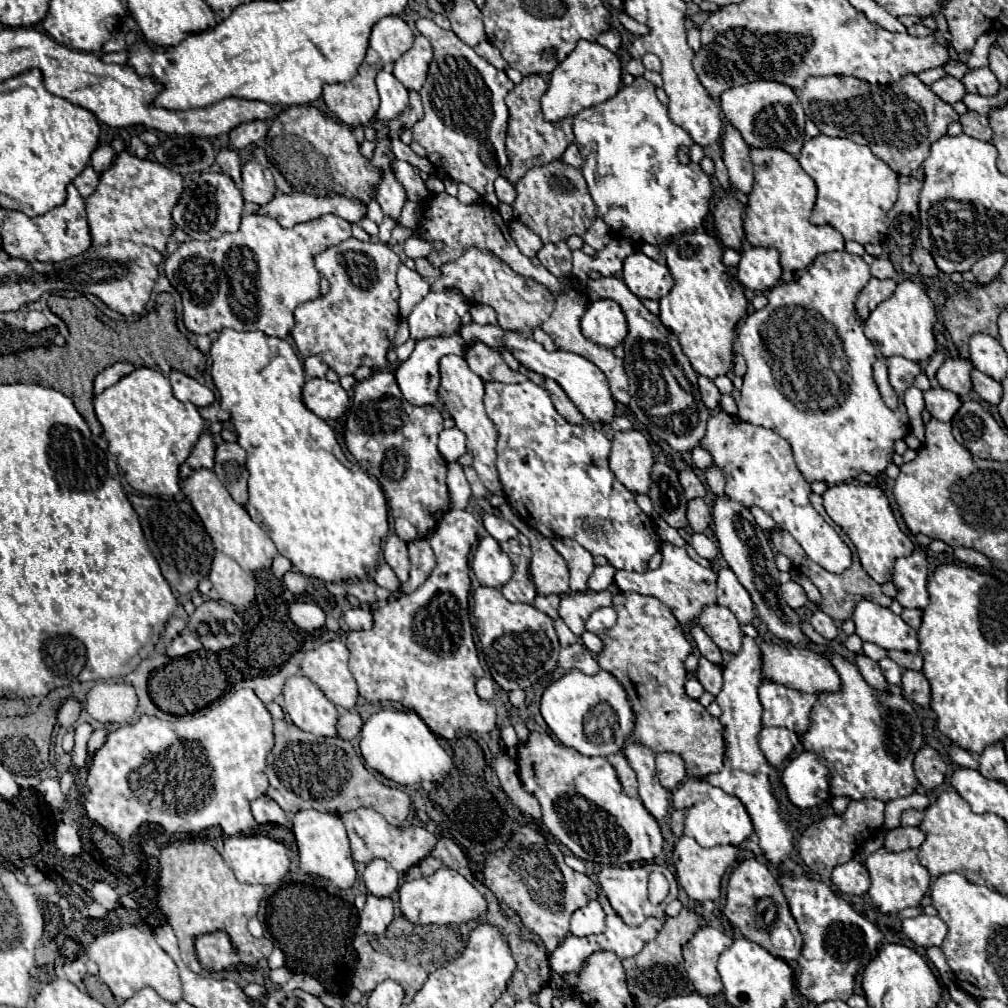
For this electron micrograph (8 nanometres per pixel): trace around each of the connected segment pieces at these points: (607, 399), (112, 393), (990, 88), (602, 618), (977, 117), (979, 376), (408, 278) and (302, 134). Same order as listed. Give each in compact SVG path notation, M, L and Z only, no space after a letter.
M469 322L469 324L463 324L459 328L459 334L467 342L467 346L473 346L473 344L481 342L481 344L485 344L489 348L499 350L499 352L509 350L519 360L519 364L525 366L527 370L537 372L537 374L541 374L545 378L555 380L565 390L565 394L571 398L571 402L581 410L581 414L589 422L603 422L603 424L609 424L611 422L613 412L615 412L615 400L613 400L613 396L609 392L605 374L593 362L585 360L583 356L573 354L573 352L565 352L565 350L547 352L539 342L533 340L533 336L525 336L525 334L513 332L513 330L503 330L499 324L477 324L477 322Z
M141 366L131 374L127 374L125 378L121 378L115 386L97 394L95 412L109 442L109 452L117 458L117 464L123 470L125 480L135 490L147 496L165 496L165 494L173 496L179 492L179 466L187 460L193 446L197 444L197 438L205 422L191 402L181 402L173 396L167 376L163 376L159 370Z
M989 68L969 70L961 82L965 84L967 92L979 96L995 96L999 90L999 80L995 78L995 74L991 74Z
M609 606L609 608L597 608L591 616L589 616L589 620L587 620L587 630L589 632L593 632L593 634L601 634L601 632L605 632L605 630L609 630L613 624L615 624L615 618L617 618L617 614L615 614L615 610Z
M967 112L961 116L961 126L963 126L963 132L967 136L973 136L973 138L979 138L983 142L989 142L991 136L993 136L993 130L989 126L989 120L977 112Z
M973 370L971 380L973 380L975 392L977 392L985 402L989 402L989 404L993 404L993 406L997 406L997 404L1001 402L1001 398L1003 398L1003 386L1001 386L997 380L993 380L991 376L987 376L987 374L979 372L979 370Z
M401 264L397 270L397 284L401 290L401 298L399 298L399 308L403 310L401 316L407 318L413 306L431 290L431 286L417 270L411 270L405 264Z
M289 106L269 122L265 138L267 158L279 168L279 172L297 190L309 194L347 194L347 198L359 198L369 202L377 186L375 166L361 156L359 144L351 134L351 128L329 114L323 114L315 106Z

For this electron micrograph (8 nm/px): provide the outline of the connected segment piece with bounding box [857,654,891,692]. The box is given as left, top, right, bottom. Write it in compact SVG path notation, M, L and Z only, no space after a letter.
M857 654L857 666L859 666L859 670L861 670L865 682L867 682L871 688L875 688L875 690L879 690L879 692L891 692L889 682L883 678L883 672L879 670L879 664L877 664L875 660L867 658L865 654Z

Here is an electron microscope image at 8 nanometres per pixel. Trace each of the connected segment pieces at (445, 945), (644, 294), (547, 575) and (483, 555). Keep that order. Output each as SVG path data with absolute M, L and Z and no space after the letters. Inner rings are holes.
M397 916L387 928L387 934L381 934L379 938L359 934L355 938L353 946L357 950L357 964L353 968L353 984L365 994L371 992L379 982L391 978L405 988L405 1002L411 1002L427 976L441 964L447 964L461 954L467 946L467 940L469 938L453 926L415 926L407 918Z
M635 252L623 262L623 280L637 298L661 300L673 288L673 278L667 266Z
M505 514L519 530L531 540L531 574L539 594L567 594L569 592L569 568L563 556L553 548L551 540L539 534L535 528L525 526L517 514Z
M491 536L479 540L479 546L473 554L471 568L479 584L491 588L505 586L513 574L513 564L509 556L499 548L499 544Z

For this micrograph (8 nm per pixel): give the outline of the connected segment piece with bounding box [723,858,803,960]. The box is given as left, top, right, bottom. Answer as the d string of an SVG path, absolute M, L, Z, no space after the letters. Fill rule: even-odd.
M747 858L747 860L739 862L739 866L733 870L733 874L729 878L729 886L727 886L726 891L726 904L723 912L729 918L729 922L735 928L741 930L741 934L747 940L761 944L765 950L769 950L777 958L797 960L797 956L801 952L801 946L803 946L803 938L801 938L801 932L797 930L797 924L795 924L795 920L789 912L787 900L783 896L783 890L779 886L777 878L773 876L773 872L765 864L757 862L755 858ZM779 928L785 928L785 930L791 932L793 946L789 946L789 948L775 946L773 932L779 930Z

